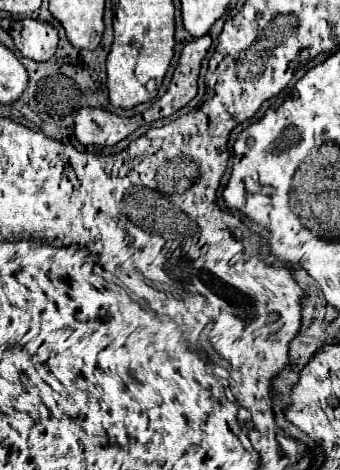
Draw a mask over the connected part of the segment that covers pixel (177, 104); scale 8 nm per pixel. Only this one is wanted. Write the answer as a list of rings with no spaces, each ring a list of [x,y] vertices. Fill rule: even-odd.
[[[203,35],[183,47],[167,93],[159,101],[155,101],[151,107],[151,121],[173,115],[195,97],[201,61],[209,47],[211,47],[209,35]]]

